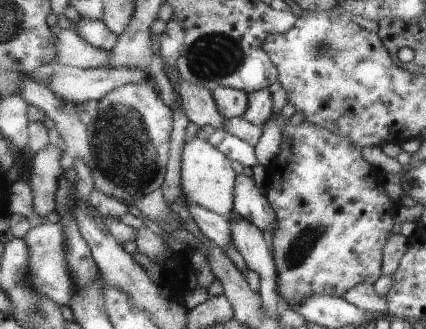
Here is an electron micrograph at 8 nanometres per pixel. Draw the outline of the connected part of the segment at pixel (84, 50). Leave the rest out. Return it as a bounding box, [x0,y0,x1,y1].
[56,27,111,69]

